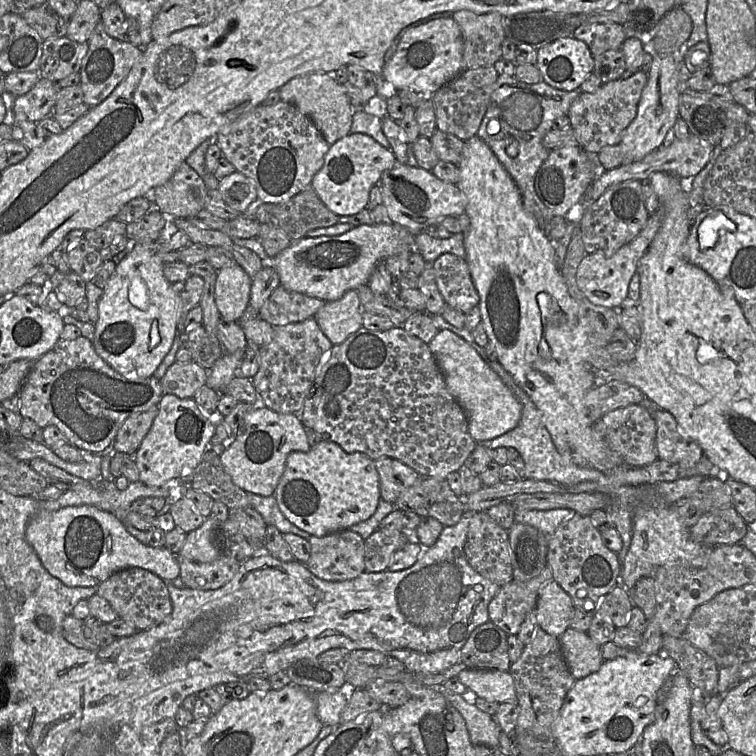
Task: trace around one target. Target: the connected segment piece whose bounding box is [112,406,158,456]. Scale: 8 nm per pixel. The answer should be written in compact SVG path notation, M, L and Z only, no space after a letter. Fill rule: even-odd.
M153 406L147 411L128 417L117 431L112 444L114 451L134 456L149 432L157 412L158 406Z

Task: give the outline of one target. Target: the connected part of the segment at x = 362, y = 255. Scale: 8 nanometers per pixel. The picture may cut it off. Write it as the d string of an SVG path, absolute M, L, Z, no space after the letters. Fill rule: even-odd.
M393 223L359 225L341 235L304 237L271 258L269 263L276 269L280 285L284 288L331 302L339 300L348 290L367 284L377 264L385 262L388 257L401 252L418 252L415 248L415 238L416 235L408 229Z

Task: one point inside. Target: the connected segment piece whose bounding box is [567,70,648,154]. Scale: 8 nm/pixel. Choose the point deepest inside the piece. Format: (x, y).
(598, 119)

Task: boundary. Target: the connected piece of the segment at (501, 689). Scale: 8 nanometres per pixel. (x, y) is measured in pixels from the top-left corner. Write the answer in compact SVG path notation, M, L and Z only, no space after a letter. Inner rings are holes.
M464 668L458 679L478 697L489 702L517 701L515 685L510 672Z

